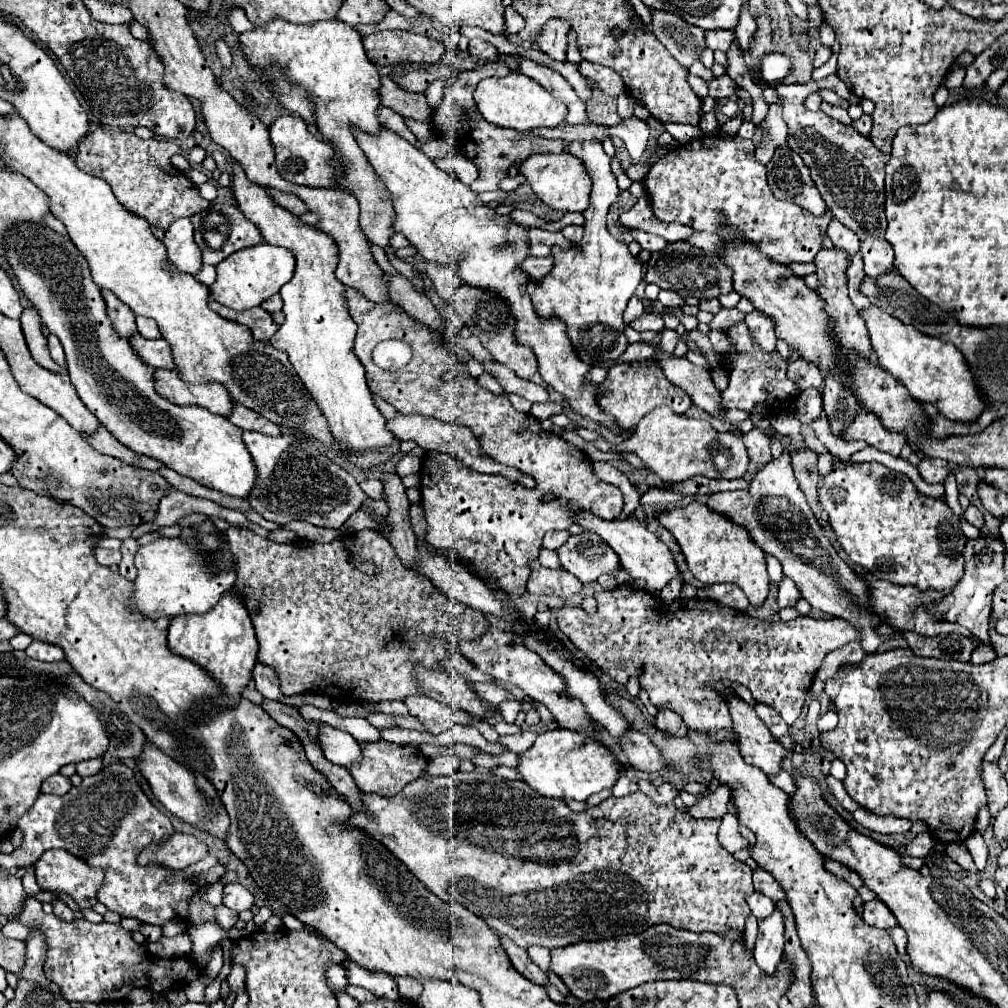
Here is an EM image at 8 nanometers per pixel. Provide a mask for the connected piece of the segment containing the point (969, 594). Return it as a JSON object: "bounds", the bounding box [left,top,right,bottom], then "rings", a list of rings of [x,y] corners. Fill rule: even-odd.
{"bounds":[929,534,1005,644],"rings":[[[983,534],[977,542],[967,542],[965,546],[965,574],[961,582],[949,592],[947,598],[941,602],[935,602],[929,606],[929,610],[937,616],[947,618],[949,622],[957,622],[965,628],[969,628],[977,638],[981,638],[985,644],[989,642],[989,616],[991,616],[991,594],[997,584],[1003,582],[1003,554],[1005,546],[1003,542],[997,542],[991,538],[991,534]]]}

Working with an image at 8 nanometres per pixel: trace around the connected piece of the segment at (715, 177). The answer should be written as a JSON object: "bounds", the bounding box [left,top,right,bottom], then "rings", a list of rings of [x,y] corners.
{"bounds":[645,132,833,264],"rings":[[[721,132],[711,136],[701,136],[695,142],[669,150],[647,172],[645,188],[653,198],[653,214],[661,222],[679,222],[679,224],[691,226],[693,230],[705,230],[705,232],[719,232],[721,222],[727,222],[727,228],[721,230],[723,236],[727,236],[731,226],[731,230],[739,230],[765,256],[769,256],[771,260],[779,264],[813,262],[815,254],[823,248],[821,242],[823,242],[823,236],[827,234],[829,220],[833,218],[829,210],[825,210],[823,216],[813,216],[811,212],[797,208],[797,204],[793,202],[777,200],[767,184],[767,168],[755,158],[753,140],[745,140],[741,136],[725,138]]]}

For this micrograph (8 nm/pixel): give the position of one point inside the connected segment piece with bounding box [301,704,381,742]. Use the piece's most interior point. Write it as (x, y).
(359, 727)

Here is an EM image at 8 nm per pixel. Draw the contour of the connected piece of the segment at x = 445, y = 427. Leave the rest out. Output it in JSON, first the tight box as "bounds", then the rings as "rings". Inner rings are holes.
{"bounds":[387,414,535,486],"rings":[[[397,414],[393,420],[387,420],[387,428],[389,432],[393,432],[399,440],[413,440],[417,442],[423,450],[437,450],[437,452],[445,452],[445,454],[451,454],[459,460],[463,460],[463,464],[467,464],[469,468],[475,468],[477,472],[497,472],[497,474],[503,474],[511,480],[517,480],[521,482],[523,486],[535,486],[535,480],[533,478],[527,478],[527,476],[521,476],[515,468],[507,468],[507,466],[501,466],[493,460],[485,460],[485,456],[481,454],[479,450],[479,444],[477,444],[477,438],[473,436],[473,432],[469,428],[465,428],[463,424],[449,424],[449,422],[443,422],[443,420],[437,420],[437,418],[429,418],[429,416],[419,416],[419,414]]]}

